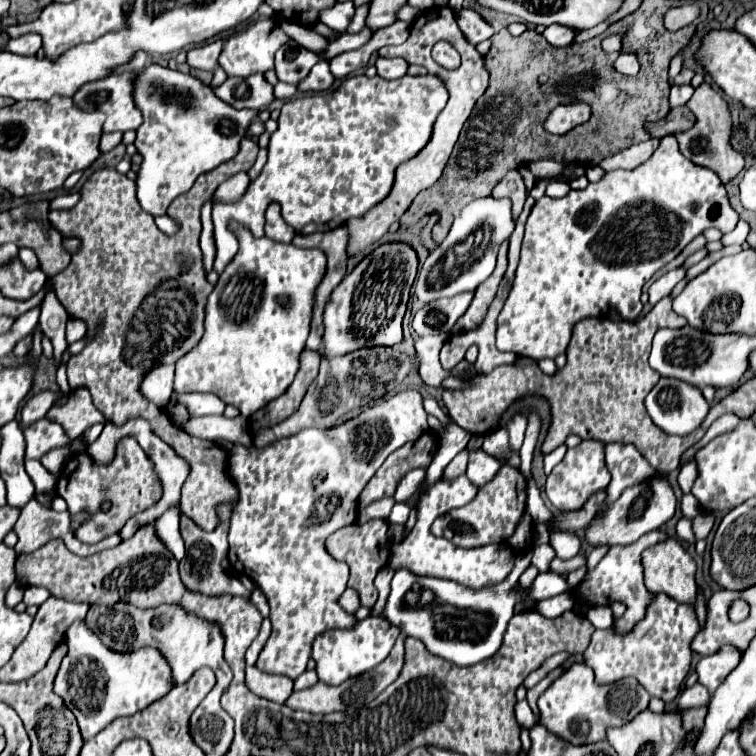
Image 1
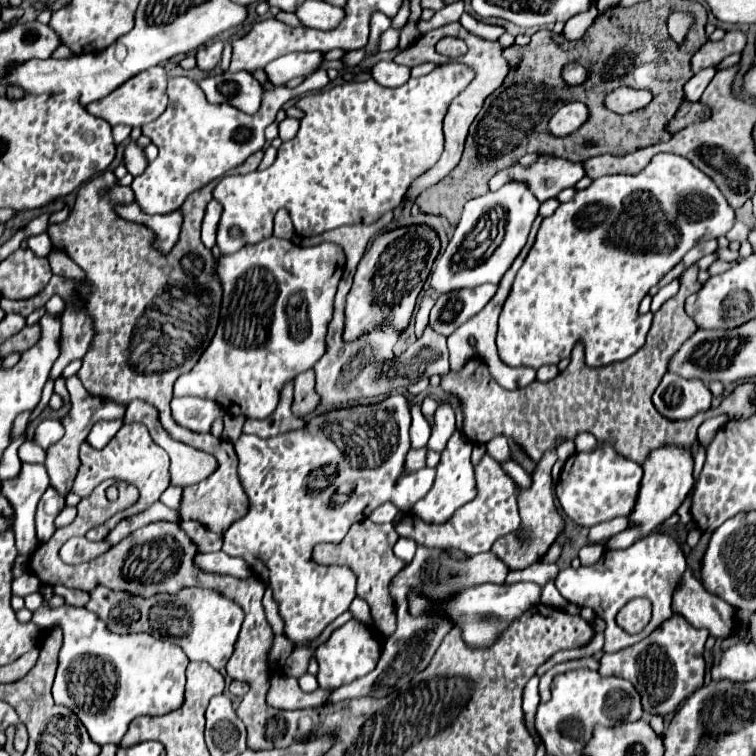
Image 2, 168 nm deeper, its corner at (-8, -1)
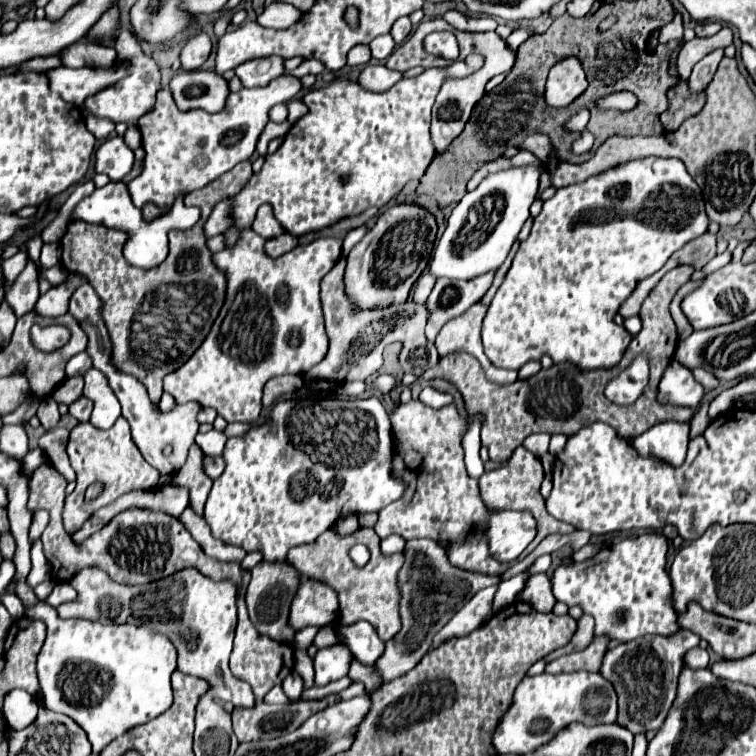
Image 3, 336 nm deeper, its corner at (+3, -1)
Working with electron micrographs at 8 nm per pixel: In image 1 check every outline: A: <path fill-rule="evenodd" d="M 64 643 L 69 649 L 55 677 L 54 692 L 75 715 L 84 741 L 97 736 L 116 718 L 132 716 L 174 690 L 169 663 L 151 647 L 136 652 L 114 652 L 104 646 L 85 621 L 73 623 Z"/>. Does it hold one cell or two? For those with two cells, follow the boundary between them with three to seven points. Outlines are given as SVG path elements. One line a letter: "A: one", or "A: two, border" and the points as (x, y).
A: one

